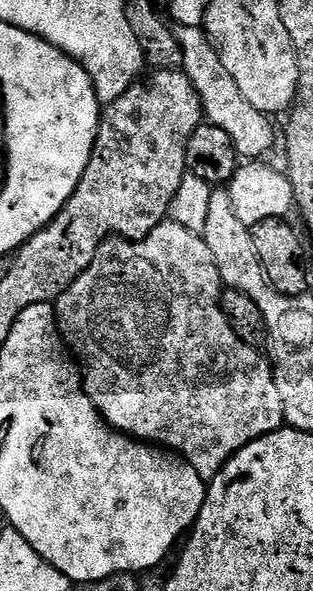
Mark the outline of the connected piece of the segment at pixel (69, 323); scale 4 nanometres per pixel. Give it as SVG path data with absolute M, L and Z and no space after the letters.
M173 220L162 222L148 236L131 240L129 238L107 238L100 244L94 254L92 264L72 283L58 298L56 313L58 315L58 332L63 342L72 351L73 357L81 363L80 369L86 387L86 394L98 409L102 419L113 426L119 434L127 435L147 444L157 444L182 458L201 476L203 482L209 484L230 462L230 457L240 448L252 444L258 438L268 436L272 432L283 429L284 408L280 404L280 392L276 392L274 371L265 357L261 358L255 347L244 344L236 336L232 324L227 320L226 313L220 305L224 293L224 283L216 268L216 260L208 248L205 237L194 233Z

